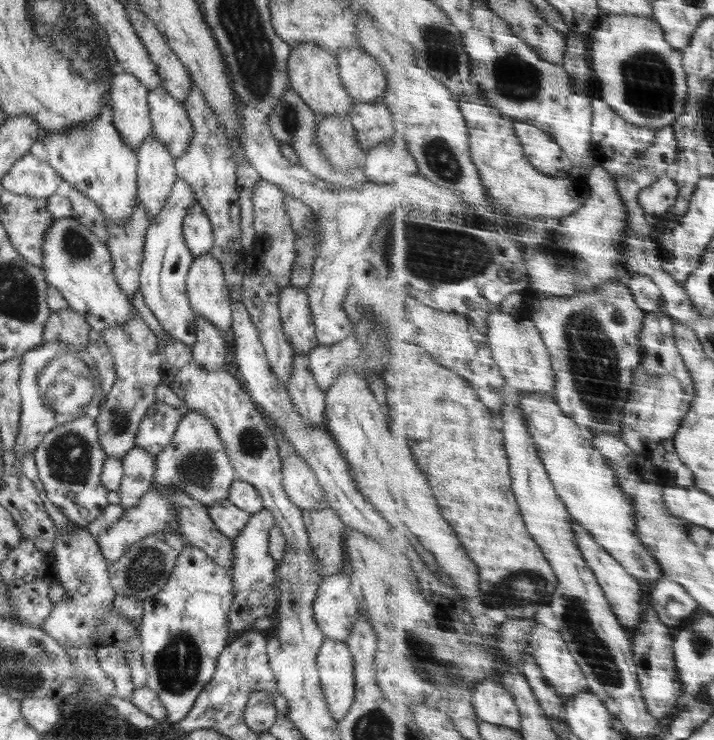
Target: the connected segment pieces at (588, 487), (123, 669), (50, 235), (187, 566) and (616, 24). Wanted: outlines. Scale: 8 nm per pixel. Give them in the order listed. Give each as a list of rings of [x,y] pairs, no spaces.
[[[524,393],[520,395],[521,409],[524,411],[525,422],[535,438],[537,446],[540,446],[540,456],[551,474],[552,482],[560,493],[560,496],[567,503],[573,517],[581,522],[596,538],[605,546],[644,586],[645,590],[652,592],[652,588],[660,580],[666,577],[662,572],[663,567],[658,562],[657,556],[642,542],[637,533],[637,522],[635,519],[637,508],[633,498],[623,491],[617,482],[617,472],[611,466],[611,460],[600,453],[591,441],[588,428],[576,422],[560,406],[557,394],[551,393]]]
[[[114,646],[96,647],[96,659],[106,676],[114,682],[115,696],[122,700],[130,700],[136,689],[130,678],[124,651]]]
[[[74,218],[52,221],[42,244],[45,281],[57,288],[70,310],[84,317],[92,329],[102,332],[132,320],[138,312],[114,280],[113,262],[108,244],[100,242],[92,229]]]
[[[186,543],[180,551],[168,582],[155,596],[143,600],[143,617],[139,635],[142,639],[142,663],[148,678],[146,687],[154,690],[165,706],[167,720],[178,723],[188,716],[194,701],[216,673],[222,651],[231,641],[228,615],[233,606],[233,584],[228,571],[203,550]]]
[[[633,14],[604,15],[594,30],[590,50],[591,66],[601,86],[602,98],[613,106],[628,122],[643,127],[662,128],[674,125],[676,119],[686,112],[689,97],[688,73],[683,65],[682,49],[668,42],[663,25],[649,16]]]

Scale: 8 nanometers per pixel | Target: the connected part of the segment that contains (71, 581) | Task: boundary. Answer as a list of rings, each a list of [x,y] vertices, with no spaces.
[[[68,522],[69,526],[58,528],[57,539],[54,543],[54,550],[57,560],[57,580],[64,587],[65,599],[57,602],[52,607],[52,612],[47,616],[44,623],[41,624],[42,630],[47,632],[54,640],[57,640],[62,647],[86,648],[88,645],[94,645],[97,640],[97,626],[105,618],[107,612],[111,610],[113,598],[117,595],[112,588],[106,559],[100,552],[96,537],[90,534],[86,526],[78,526],[75,522]]]

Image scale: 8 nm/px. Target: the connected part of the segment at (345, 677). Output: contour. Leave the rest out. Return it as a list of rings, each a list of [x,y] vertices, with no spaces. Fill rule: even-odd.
[[[325,638],[318,651],[317,669],[330,716],[338,722],[348,714],[355,697],[354,662],[348,645]]]

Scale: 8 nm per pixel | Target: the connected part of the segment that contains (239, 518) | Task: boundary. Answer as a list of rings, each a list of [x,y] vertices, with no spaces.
[[[228,499],[212,503],[208,509],[208,514],[216,528],[230,540],[244,528],[250,518],[250,513],[238,508]]]

